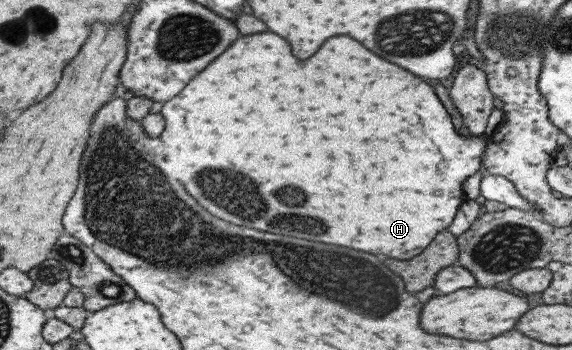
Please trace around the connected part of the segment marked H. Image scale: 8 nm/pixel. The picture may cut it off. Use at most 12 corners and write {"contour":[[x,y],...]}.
{"contour":[[239,37],[165,101],[213,217],[411,259],[485,134],[357,41]]}

